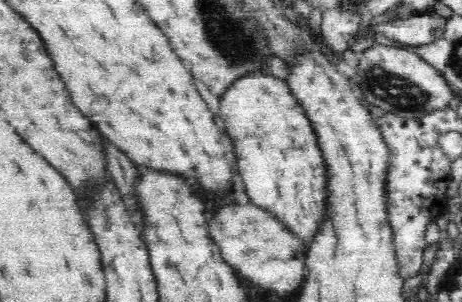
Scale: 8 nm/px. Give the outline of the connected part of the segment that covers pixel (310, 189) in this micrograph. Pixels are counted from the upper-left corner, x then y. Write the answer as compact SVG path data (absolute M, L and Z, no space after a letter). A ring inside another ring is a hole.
M253 76L235 82L235 86L227 90L227 96L223 96L221 102L219 122L227 126L231 138L237 144L239 170L245 180L250 202L265 213L269 213L285 230L301 240L307 255L323 224L329 220L330 202L329 166L327 160L323 158L313 122L307 118L305 106L285 80L273 76Z

